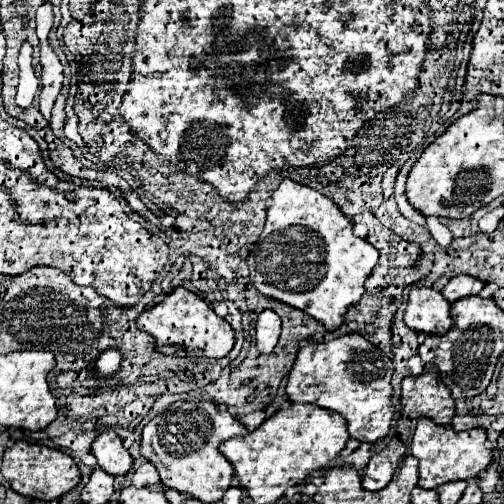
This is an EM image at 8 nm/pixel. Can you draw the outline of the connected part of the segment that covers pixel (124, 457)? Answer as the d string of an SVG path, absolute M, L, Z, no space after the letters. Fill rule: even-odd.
M110 428L104 430L94 442L92 442L92 454L98 460L98 466L110 472L112 476L124 476L134 464L134 458L130 452L122 446L122 440L118 434Z

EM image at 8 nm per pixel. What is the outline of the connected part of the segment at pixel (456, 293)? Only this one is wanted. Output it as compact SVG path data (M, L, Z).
M456 276L456 278L450 278L450 282L444 286L442 294L446 300L456 302L460 298L478 294L482 290L482 286L484 284L480 284L480 280L472 280L472 276Z

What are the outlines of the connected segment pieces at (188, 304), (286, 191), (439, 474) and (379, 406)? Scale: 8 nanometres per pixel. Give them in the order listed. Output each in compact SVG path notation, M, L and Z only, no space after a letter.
M176 288L172 294L164 298L164 302L156 304L154 308L144 310L138 318L136 324L140 330L148 332L156 340L156 350L160 354L178 354L182 352L186 356L206 356L206 358L224 358L230 354L234 346L234 330L232 326L220 318L212 306L208 306L198 294L186 290L186 288Z
M284 178L282 184L272 194L272 204L268 208L268 220L260 240L254 244L248 256L250 280L262 296L280 300L298 308L320 322L328 332L336 330L342 324L342 316L348 306L358 304L364 294L364 282L370 276L372 268L378 262L378 252L364 238L352 234L352 220L342 214L342 210L324 194Z
M420 418L414 438L412 438L412 456L420 460L420 488L438 488L446 482L476 478L482 470L486 470L494 456L486 446L486 430L474 428L466 432L454 432L450 426L438 426L430 418Z
M346 334L346 336L340 336L326 344L316 344L312 340L304 340L300 344L296 364L288 376L286 392L292 402L314 402L318 406L324 406L328 410L342 414L348 422L350 438L356 438L358 442L374 444L376 440L380 440L388 434L390 422L394 418L392 386L390 386L392 372L394 372L392 360L380 348L376 348L366 338L362 338L360 334Z

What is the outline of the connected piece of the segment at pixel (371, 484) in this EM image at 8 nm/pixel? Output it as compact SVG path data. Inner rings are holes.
M378 452L370 458L368 466L364 468L364 478L362 478L362 486L364 490L382 490L394 474L396 462L392 458L390 452Z

